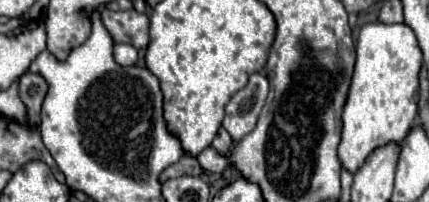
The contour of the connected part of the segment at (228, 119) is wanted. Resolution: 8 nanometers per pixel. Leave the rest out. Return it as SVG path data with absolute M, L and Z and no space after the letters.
M254 73L254 79L250 79L248 85L228 101L222 127L230 133L234 141L240 141L256 127L266 95L268 95L268 79L262 73Z

